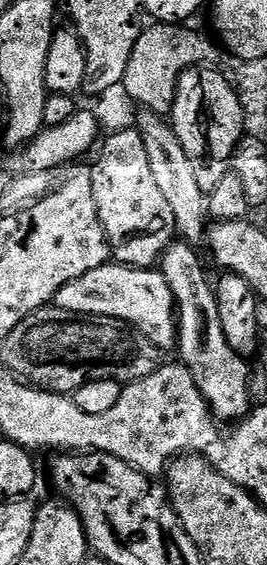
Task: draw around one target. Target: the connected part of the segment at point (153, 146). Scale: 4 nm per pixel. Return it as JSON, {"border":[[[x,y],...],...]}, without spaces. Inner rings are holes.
{"border":[[[150,115],[145,119],[147,121],[140,125],[140,132],[142,146],[148,155],[148,168],[152,170],[152,179],[156,187],[160,187],[164,200],[168,202],[168,208],[172,210],[177,236],[183,242],[198,247],[201,241],[203,244],[208,233],[206,194],[196,183],[196,174],[192,172],[192,166],[184,155],[184,147],[180,147],[180,139],[176,139],[173,128],[158,115]]]}

